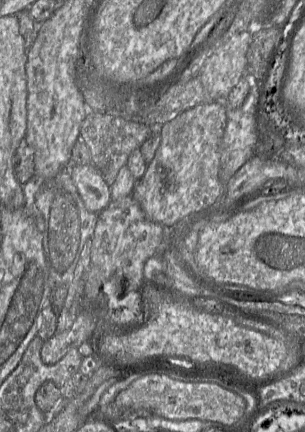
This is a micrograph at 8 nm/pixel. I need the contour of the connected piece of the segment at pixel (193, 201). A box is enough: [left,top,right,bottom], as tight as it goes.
[132,101,226,229]

